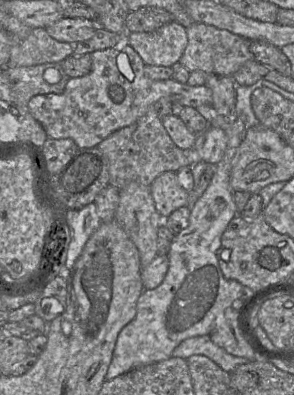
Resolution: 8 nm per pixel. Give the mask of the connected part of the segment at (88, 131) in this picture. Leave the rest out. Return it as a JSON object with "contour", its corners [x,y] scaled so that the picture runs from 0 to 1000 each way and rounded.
{"contour":[[[439,111],[415,124],[367,122],[323,129],[310,144],[310,180],[279,195],[238,197],[214,233],[122,241],[99,253],[99,284],[146,319],[163,347],[238,349],[269,375],[306,375],[330,370],[395,329],[463,309],[548,248],[575,251],[585,261],[612,261],[626,271],[721,266],[721,233],[701,215],[646,218],[588,197],[554,205],[510,200],[490,180],[486,152]]]}

